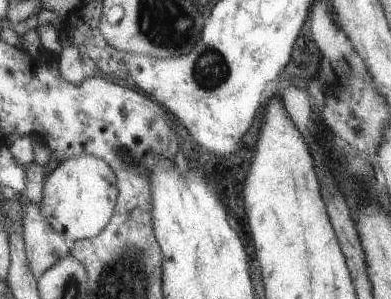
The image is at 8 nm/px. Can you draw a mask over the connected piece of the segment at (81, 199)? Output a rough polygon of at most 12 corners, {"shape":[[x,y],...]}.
{"shape":[[90,155],[49,174],[46,220],[71,241],[115,217],[115,167]]}

